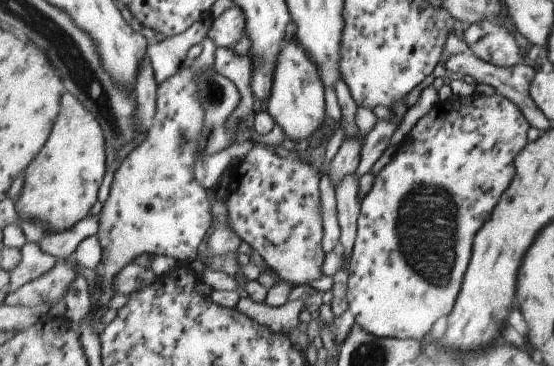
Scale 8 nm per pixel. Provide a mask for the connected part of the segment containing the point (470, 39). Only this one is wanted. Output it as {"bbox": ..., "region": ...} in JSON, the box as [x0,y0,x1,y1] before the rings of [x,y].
{"bbox":[464,20,522,67],"region":[[[486,20],[469,25],[464,32],[464,41],[470,53],[486,62],[511,67],[522,61],[514,32],[502,21]]]}

